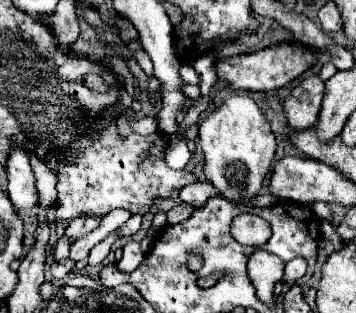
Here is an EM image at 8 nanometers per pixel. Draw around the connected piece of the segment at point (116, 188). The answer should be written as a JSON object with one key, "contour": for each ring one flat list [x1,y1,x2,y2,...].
{"contour":[[111,123,99,133,93,147,83,152,67,151,59,158,56,219,68,222,82,214,107,215,117,207,145,215,155,199,167,197,173,189,195,183,197,179,191,171,173,171,165,165,165,151,167,135,129,135,127,139,121,139,115,123]]}

